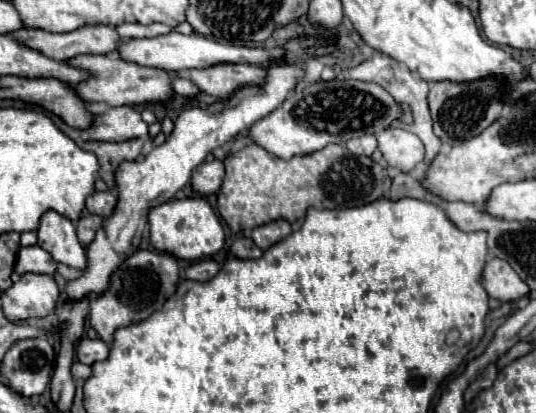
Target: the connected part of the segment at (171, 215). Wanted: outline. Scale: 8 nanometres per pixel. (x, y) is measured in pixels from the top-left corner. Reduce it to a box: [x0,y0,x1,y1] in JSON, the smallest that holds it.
[148,196,224,260]

